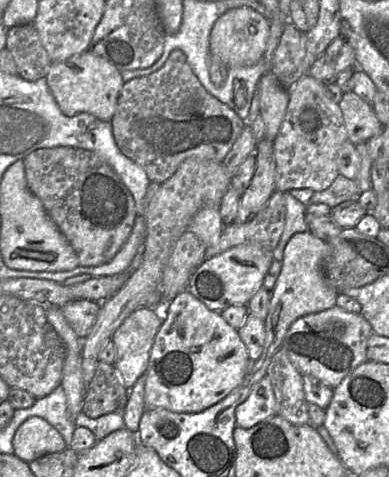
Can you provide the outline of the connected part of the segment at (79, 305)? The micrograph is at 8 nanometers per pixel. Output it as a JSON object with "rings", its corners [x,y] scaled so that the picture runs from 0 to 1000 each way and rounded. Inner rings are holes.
{"rings":[[[188,627],[157,644],[157,650],[195,702],[219,711],[252,671],[260,639],[262,633]]]}

